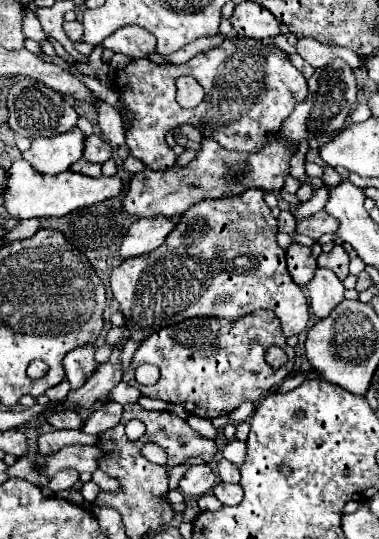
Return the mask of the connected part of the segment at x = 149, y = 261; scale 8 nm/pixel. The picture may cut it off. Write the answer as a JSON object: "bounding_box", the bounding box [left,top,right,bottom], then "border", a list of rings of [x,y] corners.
{"bounding_box":[110,188,308,342],"border":[[[258,188],[242,192],[240,196],[202,200],[188,208],[160,248],[148,256],[124,260],[110,276],[112,294],[120,304],[126,326],[132,332],[132,340],[142,342],[160,328],[178,324],[192,316],[220,316],[238,320],[258,308],[272,310],[278,316],[284,336],[298,336],[308,324],[308,300],[286,270],[286,254],[276,244],[276,232],[276,218],[264,202],[264,192]]]}

